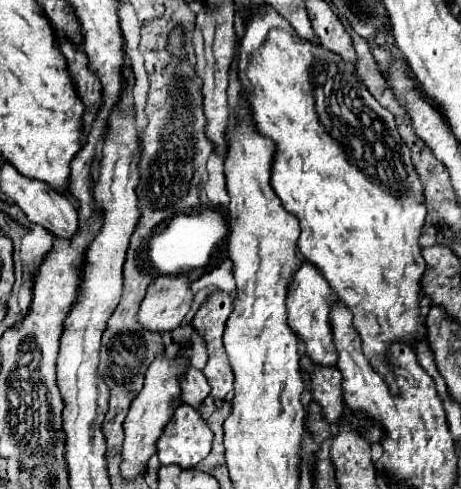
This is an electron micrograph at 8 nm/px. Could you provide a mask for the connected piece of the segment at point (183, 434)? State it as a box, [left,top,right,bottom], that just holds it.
[157,405,211,469]

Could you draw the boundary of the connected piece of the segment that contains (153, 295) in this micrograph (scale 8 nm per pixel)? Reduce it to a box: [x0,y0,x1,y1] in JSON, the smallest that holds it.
[139,275,193,331]

